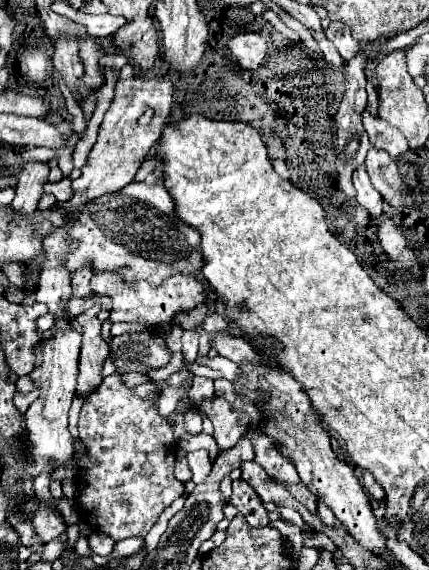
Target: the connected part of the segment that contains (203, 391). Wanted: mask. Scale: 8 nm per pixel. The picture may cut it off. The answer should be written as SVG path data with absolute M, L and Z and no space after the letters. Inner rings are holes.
M193 378L193 386L189 390L189 400L197 402L197 400L205 400L205 398L214 398L214 383L210 378Z

